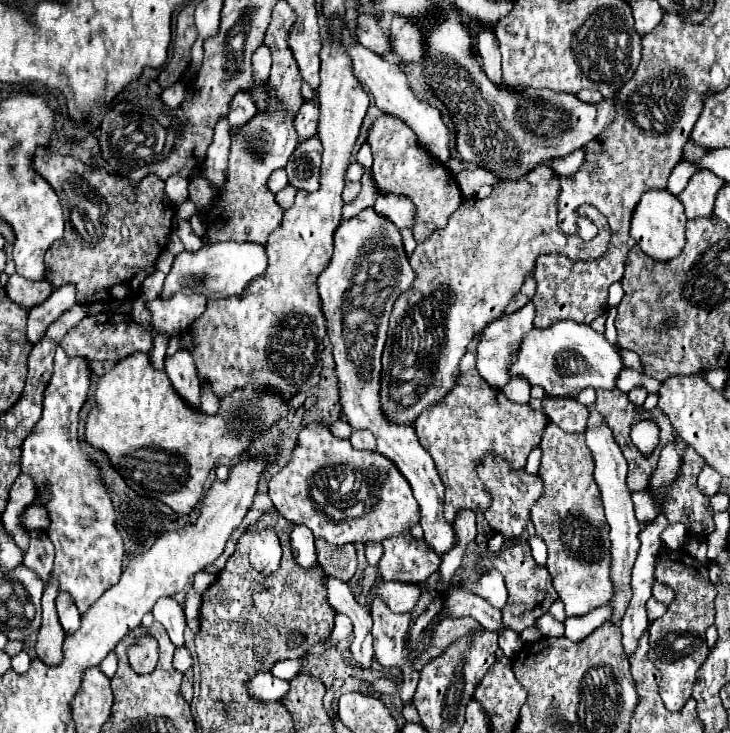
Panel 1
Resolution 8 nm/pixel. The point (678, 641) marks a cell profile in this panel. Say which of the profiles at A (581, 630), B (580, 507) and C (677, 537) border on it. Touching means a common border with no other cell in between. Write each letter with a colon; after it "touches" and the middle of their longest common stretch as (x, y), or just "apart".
A: apart
B: apart
C: touches (672, 548)

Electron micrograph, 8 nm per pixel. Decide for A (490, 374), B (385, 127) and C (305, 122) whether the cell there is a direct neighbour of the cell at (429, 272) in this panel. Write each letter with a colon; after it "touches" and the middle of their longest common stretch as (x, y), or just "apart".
A: touches (492, 321)
B: touches (442, 227)
C: apart

